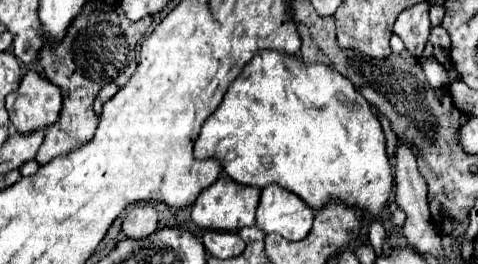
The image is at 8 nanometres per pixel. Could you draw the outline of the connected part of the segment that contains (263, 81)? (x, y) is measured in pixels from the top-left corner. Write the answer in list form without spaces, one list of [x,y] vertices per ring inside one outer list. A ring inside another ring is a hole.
[[[276,50],[258,52],[230,84],[222,104],[204,122],[194,144],[194,156],[200,160],[216,158],[222,170],[238,184],[258,188],[278,184],[300,196],[312,210],[318,210],[328,200],[340,200],[352,208],[380,214],[392,190],[384,132],[376,112],[368,106],[364,96],[356,94],[352,82],[336,70],[308,64]]]

